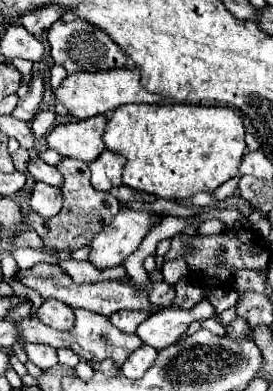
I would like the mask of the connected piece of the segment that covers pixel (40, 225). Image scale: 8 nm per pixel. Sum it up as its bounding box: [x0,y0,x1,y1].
[26,158,120,250]

